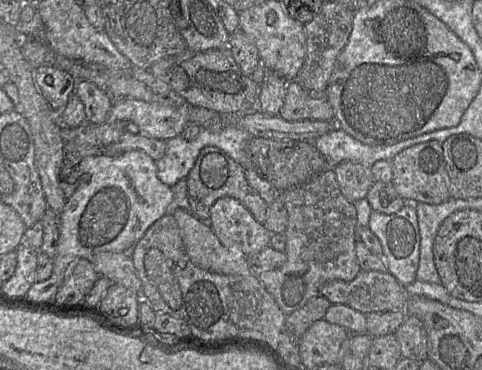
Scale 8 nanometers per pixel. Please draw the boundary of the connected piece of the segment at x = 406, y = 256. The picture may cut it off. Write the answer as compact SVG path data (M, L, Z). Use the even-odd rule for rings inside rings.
M406 203L398 212L393 214L372 210L368 227L381 243L381 256L385 261L387 271L405 287L414 282L417 279L416 272L420 257L420 231L415 208Z

